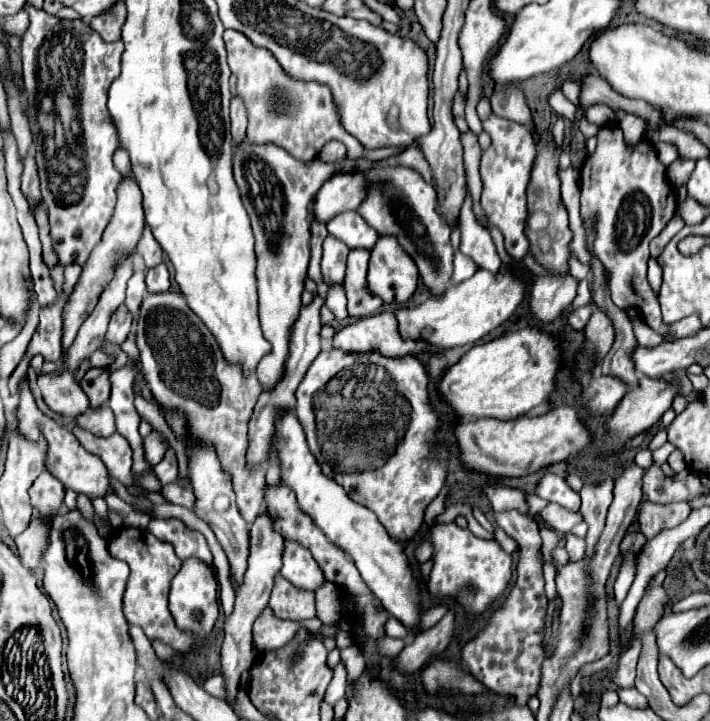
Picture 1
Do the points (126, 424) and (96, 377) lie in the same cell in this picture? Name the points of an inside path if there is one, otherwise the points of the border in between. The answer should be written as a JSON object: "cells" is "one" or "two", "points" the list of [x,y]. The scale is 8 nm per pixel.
{"cells":"two","points":[[108,403],[111,389],[111,383],[109,380],[110,371]]}

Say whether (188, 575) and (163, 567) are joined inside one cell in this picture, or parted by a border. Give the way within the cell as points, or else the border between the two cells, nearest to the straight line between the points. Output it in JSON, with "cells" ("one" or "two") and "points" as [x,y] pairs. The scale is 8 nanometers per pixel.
{"cells":"two","points":[[182,561],[181,569],[177,572],[170,585],[168,607],[180,631],[192,632],[198,639],[202,639]]}

